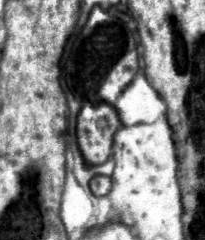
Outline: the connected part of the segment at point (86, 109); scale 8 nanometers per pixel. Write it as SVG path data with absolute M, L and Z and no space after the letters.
M86 102L78 114L78 146L86 164L102 164L112 154L114 132L122 126L114 106Z

